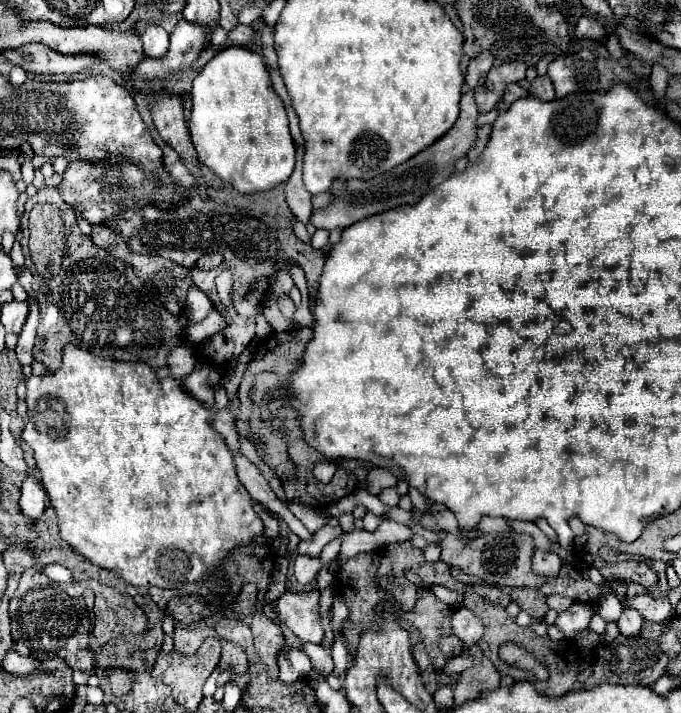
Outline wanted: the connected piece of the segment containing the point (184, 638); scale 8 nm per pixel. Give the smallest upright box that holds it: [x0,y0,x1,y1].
[174,618,216,654]

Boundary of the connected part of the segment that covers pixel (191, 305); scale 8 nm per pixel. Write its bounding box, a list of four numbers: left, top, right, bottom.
[186,286,212,322]

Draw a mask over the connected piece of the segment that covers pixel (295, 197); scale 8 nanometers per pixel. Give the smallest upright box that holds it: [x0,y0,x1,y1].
[286,146,312,224]

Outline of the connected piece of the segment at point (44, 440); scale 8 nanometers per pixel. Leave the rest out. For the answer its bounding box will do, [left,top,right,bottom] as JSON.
[20,344,264,588]

